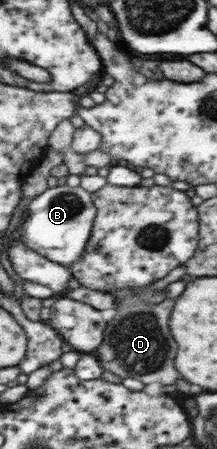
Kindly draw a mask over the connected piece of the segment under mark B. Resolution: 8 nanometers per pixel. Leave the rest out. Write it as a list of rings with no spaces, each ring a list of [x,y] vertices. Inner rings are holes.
[[[62,181],[27,202],[28,211],[21,226],[20,239],[53,263],[69,268],[81,257],[96,215],[90,193],[81,187],[67,187]]]

